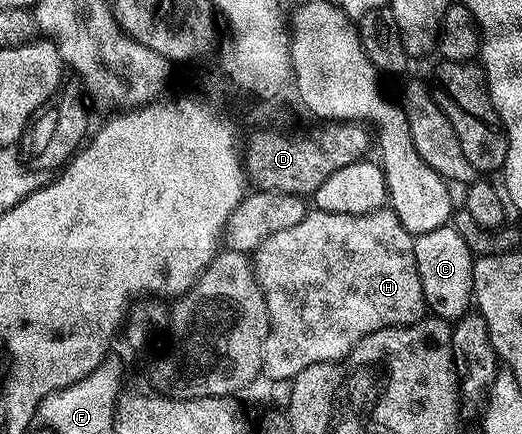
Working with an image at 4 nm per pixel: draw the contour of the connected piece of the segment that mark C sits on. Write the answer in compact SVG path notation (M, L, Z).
M447 225L444 227L437 227L432 229L428 233L423 235L414 236L414 252L416 253L416 269L420 273L420 285L424 289L424 297L426 298L426 305L431 316L437 317L439 319L445 319L447 321L457 321L462 318L463 315L467 314L468 307L466 307L466 299L468 303L468 296L472 291L472 270L470 271L470 261L472 261L471 251L464 243L464 239L461 237L460 233L457 232L457 229L453 225Z

